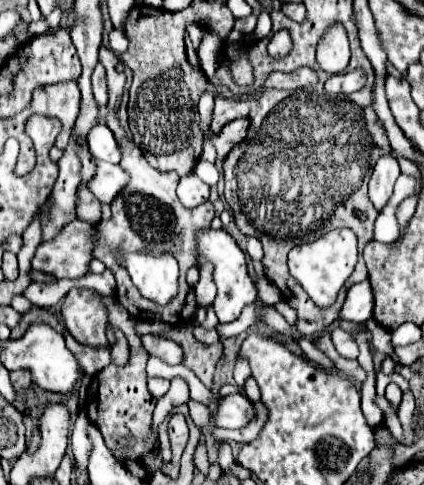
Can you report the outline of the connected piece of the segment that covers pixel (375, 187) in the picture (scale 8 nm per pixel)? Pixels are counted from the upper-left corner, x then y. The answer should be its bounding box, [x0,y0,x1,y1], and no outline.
[369,156,399,212]

